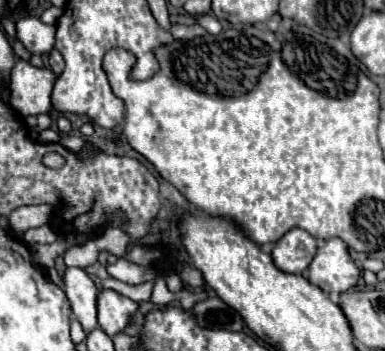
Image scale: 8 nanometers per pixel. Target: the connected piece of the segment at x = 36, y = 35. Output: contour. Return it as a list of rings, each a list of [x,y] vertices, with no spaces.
[[[22,17],[16,21],[16,39],[36,55],[52,51],[54,33],[56,27],[42,23],[38,17]]]

